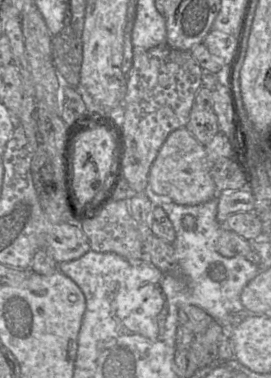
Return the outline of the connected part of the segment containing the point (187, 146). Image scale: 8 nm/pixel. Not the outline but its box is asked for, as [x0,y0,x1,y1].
[149,127,218,206]

